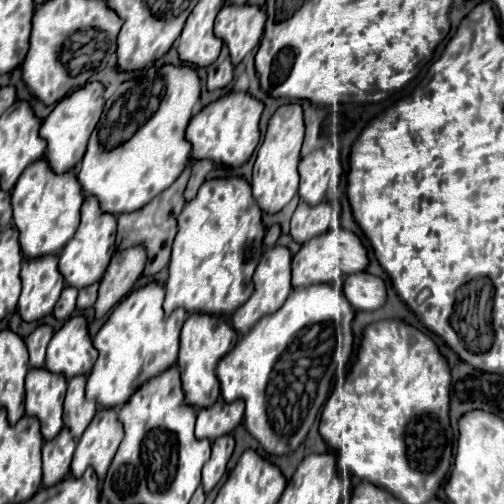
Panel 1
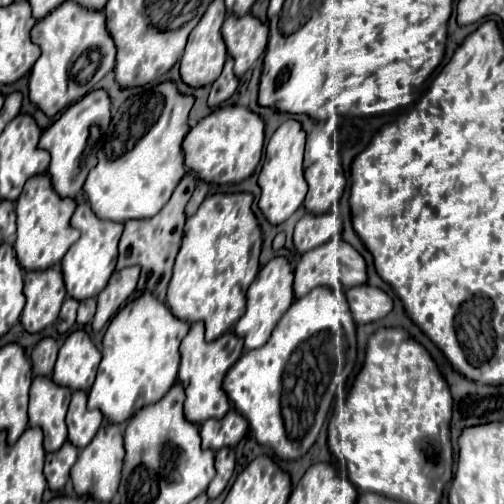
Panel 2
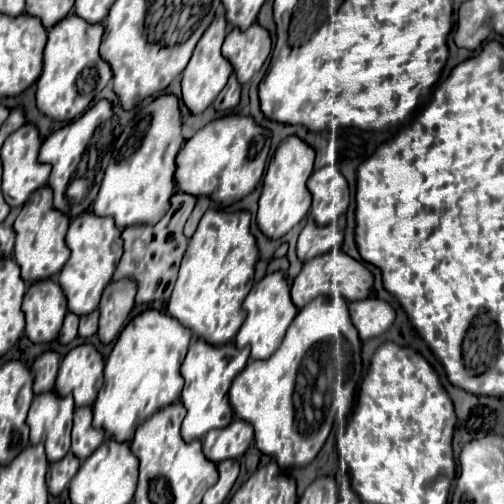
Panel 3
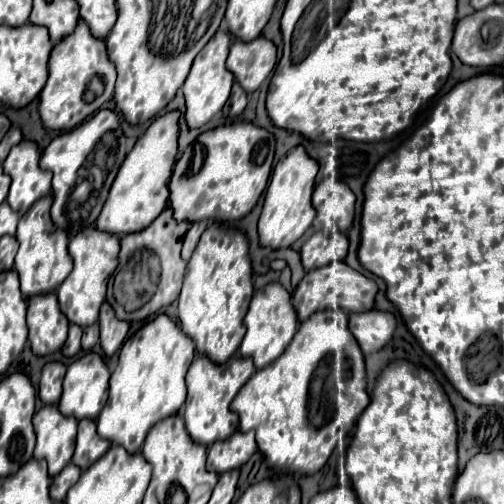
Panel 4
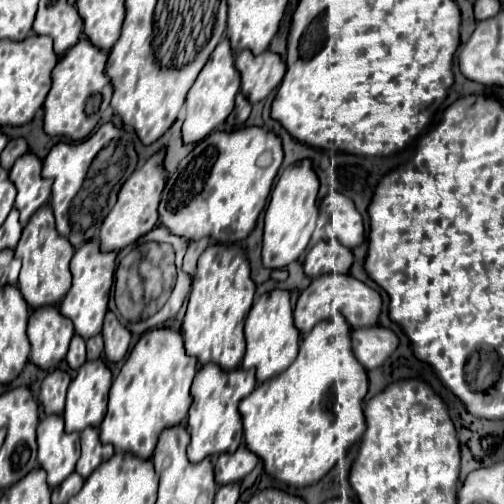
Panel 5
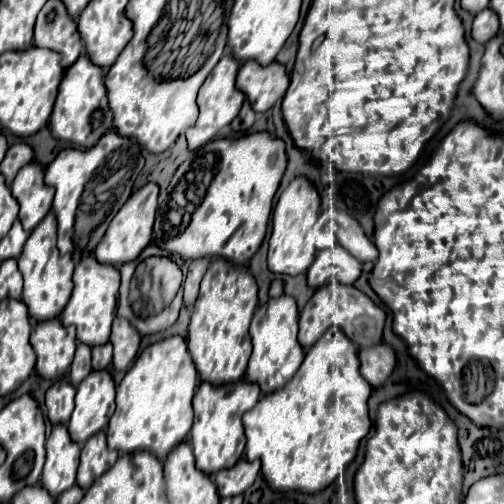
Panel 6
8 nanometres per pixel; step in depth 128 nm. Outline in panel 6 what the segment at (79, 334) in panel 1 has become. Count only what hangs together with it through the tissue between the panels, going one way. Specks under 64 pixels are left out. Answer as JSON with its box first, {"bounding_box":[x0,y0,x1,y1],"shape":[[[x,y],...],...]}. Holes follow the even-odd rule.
{"bounding_box":[68,370,116,444],"shape":[[[94,370],[76,390],[76,408],[68,422],[68,432],[76,444],[84,444],[90,436],[104,430],[108,410],[114,406],[116,384],[106,370]]]}

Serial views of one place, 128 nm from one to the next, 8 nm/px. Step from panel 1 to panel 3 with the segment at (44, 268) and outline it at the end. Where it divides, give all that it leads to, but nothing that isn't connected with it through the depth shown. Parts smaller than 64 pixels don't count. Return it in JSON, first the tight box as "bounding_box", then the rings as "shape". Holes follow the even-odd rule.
{"bounding_box":[22,280,68,344],"shape":[[[40,280],[40,284],[28,288],[22,310],[26,316],[26,336],[34,344],[44,344],[58,338],[68,306],[62,288],[54,280]]]}

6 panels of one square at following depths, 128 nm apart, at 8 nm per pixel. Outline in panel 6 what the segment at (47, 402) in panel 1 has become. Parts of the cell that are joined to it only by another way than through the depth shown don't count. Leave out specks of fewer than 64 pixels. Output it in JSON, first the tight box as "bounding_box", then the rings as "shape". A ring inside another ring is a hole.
{"bounding_box":[42,424,80,498],"shape":[[[56,424],[46,440],[46,464],[42,474],[42,486],[56,498],[60,492],[76,484],[76,468],[80,458],[80,444],[70,440],[66,426]]]}

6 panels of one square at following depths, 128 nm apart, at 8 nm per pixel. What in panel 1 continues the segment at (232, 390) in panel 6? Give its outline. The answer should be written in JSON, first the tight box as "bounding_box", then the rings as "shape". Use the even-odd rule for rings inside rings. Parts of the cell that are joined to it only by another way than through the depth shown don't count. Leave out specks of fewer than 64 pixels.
{"bounding_box":[178,314,238,410],"shape":[[[204,314],[188,316],[180,334],[180,356],[178,356],[178,370],[182,376],[186,406],[202,410],[216,404],[216,400],[220,398],[216,364],[232,350],[236,340],[238,340],[238,332],[230,326],[226,316],[204,316]]]}

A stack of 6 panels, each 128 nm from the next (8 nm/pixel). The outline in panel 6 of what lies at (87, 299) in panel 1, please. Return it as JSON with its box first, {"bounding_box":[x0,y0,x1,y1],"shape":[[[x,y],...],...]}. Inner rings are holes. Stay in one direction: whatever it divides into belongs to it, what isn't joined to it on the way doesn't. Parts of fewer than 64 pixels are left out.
{"bounding_box":[92,344,112,370],"shape":[[[102,344],[92,348],[92,368],[94,370],[106,370],[112,362],[112,344]]]}

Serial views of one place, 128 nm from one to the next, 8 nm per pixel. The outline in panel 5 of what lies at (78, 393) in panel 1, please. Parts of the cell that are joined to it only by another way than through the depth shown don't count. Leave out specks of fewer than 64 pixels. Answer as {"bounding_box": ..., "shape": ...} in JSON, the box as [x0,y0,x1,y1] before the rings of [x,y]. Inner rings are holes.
{"bounding_box":[76,428,114,480],"shape":[[[86,428],[80,436],[80,442],[82,442],[82,456],[76,464],[76,472],[86,480],[104,460],[108,460],[114,454],[114,448],[100,442],[98,428]]]}

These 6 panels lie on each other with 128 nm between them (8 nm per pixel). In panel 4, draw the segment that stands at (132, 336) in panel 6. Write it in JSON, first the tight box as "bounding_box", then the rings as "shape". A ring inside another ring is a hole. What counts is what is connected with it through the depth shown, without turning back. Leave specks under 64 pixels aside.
{"bounding_box":[100,302,128,356],"shape":[[[108,302],[102,304],[102,310],[100,310],[100,344],[102,344],[102,350],[106,356],[112,356],[116,354],[124,340],[126,340],[126,334],[128,334],[128,322],[122,322],[116,318],[112,306]]]}

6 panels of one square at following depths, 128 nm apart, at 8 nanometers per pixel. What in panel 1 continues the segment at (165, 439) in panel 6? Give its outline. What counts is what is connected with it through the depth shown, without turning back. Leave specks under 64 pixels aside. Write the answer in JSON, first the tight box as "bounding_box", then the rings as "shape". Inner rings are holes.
{"bounding_box":[86,282,188,408],"shape":[[[156,282],[128,294],[108,316],[106,324],[94,336],[94,348],[98,350],[98,360],[88,376],[86,398],[94,398],[102,408],[124,406],[132,392],[156,378],[160,372],[172,368],[178,360],[180,330],[188,312],[176,308],[174,312],[164,312],[164,288]]]}

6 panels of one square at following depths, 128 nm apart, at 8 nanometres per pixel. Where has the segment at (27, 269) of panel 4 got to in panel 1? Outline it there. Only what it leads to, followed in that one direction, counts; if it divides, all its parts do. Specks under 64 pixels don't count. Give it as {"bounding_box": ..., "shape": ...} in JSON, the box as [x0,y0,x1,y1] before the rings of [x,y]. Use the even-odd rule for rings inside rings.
{"bounding_box":[12,160,82,258],"shape":[[[36,160],[30,164],[16,188],[12,192],[12,206],[14,206],[14,226],[18,228],[20,248],[26,258],[40,258],[48,254],[60,254],[62,248],[72,240],[78,222],[80,222],[80,206],[82,206],[82,188],[76,180],[74,172],[56,174],[50,170],[48,162]]]}

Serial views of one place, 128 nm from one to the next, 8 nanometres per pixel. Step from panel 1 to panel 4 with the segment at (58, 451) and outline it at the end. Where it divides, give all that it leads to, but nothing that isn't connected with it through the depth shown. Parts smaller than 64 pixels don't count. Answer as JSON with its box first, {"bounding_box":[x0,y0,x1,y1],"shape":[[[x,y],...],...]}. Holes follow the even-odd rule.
{"bounding_box":[50,464,82,500],"shape":[[[68,464],[68,468],[64,468],[64,472],[60,472],[50,486],[50,496],[52,500],[64,500],[68,494],[68,488],[72,488],[72,484],[76,484],[76,480],[80,478],[82,470],[74,464]]]}

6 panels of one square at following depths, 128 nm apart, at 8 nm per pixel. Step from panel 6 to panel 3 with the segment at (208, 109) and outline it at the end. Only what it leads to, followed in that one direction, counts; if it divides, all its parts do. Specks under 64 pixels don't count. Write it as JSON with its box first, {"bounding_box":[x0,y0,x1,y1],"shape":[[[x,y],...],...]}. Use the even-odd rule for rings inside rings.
{"bounding_box":[182,14,232,116],"shape":[[[218,14],[214,18],[214,22],[208,26],[208,30],[204,32],[204,36],[200,38],[200,42],[198,42],[198,46],[196,46],[196,50],[194,50],[186,70],[184,70],[184,74],[182,74],[182,98],[184,98],[186,108],[194,116],[202,114],[216,100],[216,96],[222,92],[222,88],[226,86],[226,82],[228,82],[228,78],[232,74],[230,62],[220,52],[222,42],[224,42],[226,32],[228,32],[226,28],[228,28],[228,24],[226,24],[224,14]]]}

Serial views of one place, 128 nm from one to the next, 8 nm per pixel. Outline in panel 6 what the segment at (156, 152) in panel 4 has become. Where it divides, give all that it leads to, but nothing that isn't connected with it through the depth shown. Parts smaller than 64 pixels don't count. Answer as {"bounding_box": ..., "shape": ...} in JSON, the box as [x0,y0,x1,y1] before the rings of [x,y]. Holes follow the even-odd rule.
{"bounding_box":[94,184,158,266],"shape":[[[146,184],[138,192],[130,196],[130,200],[120,208],[120,212],[114,216],[110,228],[106,230],[102,242],[94,250],[94,256],[100,264],[112,264],[112,266],[122,266],[126,262],[132,262],[140,256],[140,252],[150,244],[152,240],[152,226],[158,210],[158,186],[156,184]]]}

